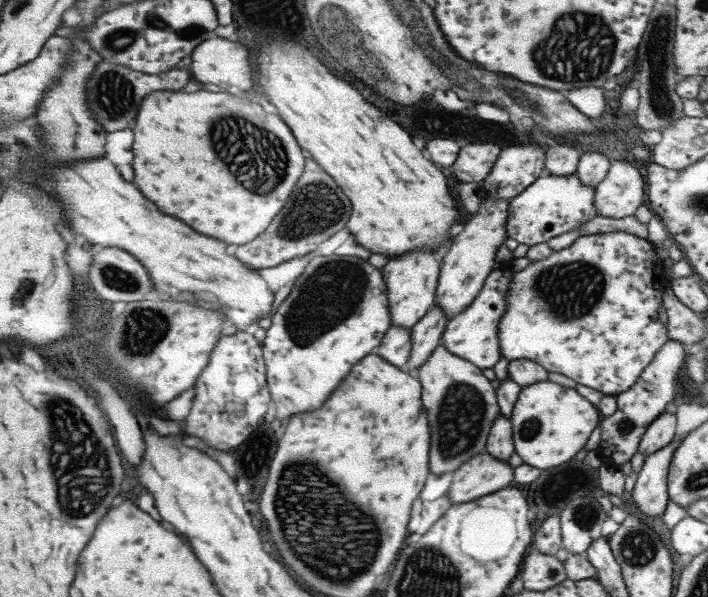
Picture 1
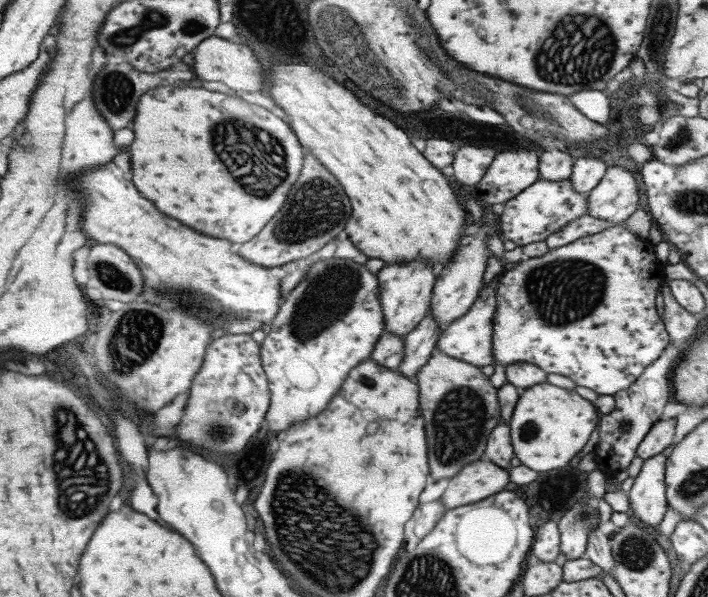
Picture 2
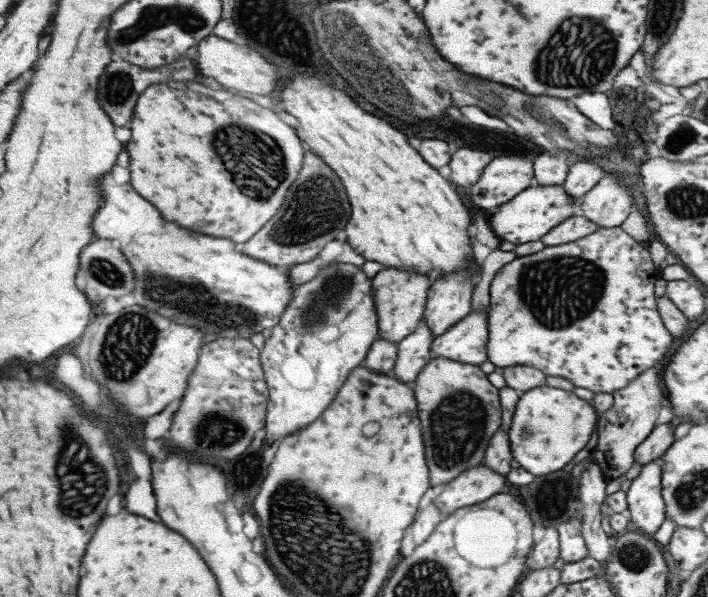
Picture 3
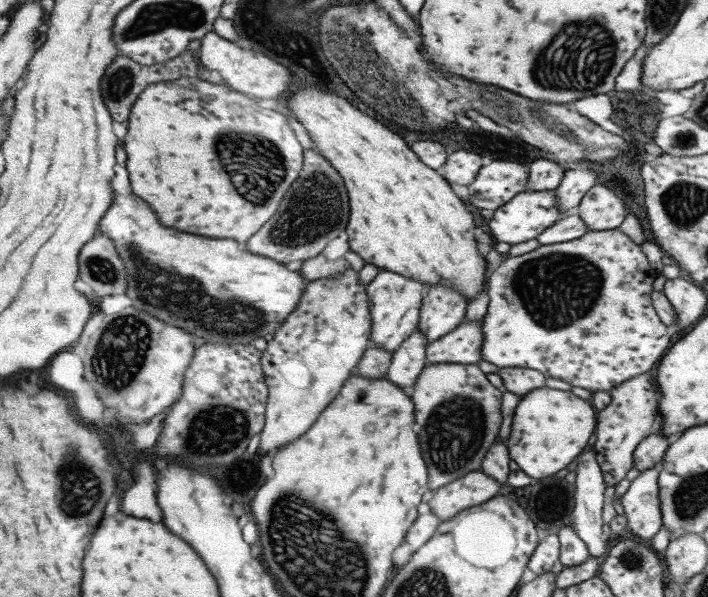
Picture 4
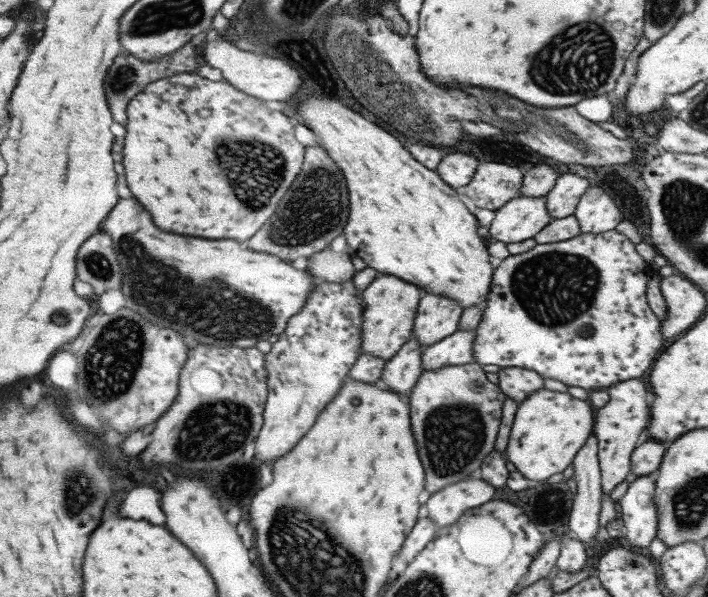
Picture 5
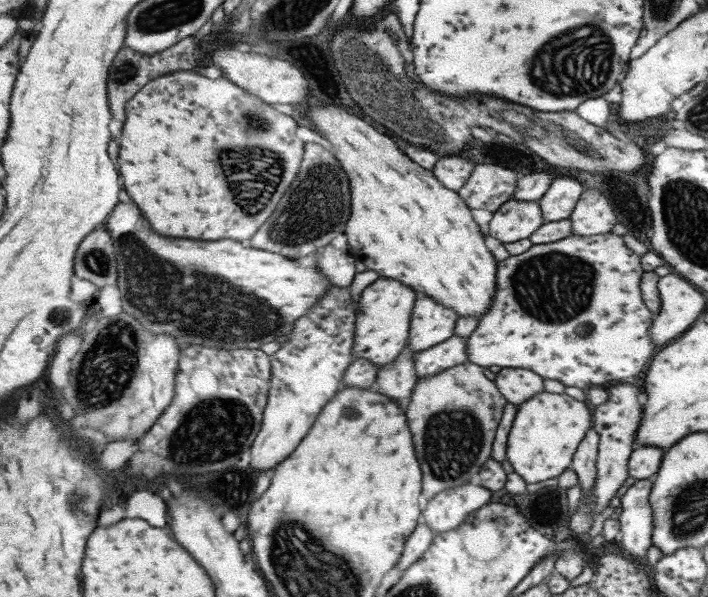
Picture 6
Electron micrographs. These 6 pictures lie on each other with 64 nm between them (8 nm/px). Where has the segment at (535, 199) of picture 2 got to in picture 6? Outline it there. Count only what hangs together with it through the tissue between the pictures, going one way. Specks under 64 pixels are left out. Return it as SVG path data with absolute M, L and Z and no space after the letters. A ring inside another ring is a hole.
M511 199L489 222L489 234L502 244L530 239L546 223L540 201Z

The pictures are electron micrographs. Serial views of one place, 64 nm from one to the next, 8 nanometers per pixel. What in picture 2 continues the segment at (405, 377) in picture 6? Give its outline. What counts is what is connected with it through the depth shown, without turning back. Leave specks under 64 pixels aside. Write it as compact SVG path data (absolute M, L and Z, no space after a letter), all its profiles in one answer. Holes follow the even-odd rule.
M430 312L415 330L405 336L406 353L404 364L399 366L399 372L407 375L410 379L417 376L421 367L429 362L437 350L442 331L439 322Z

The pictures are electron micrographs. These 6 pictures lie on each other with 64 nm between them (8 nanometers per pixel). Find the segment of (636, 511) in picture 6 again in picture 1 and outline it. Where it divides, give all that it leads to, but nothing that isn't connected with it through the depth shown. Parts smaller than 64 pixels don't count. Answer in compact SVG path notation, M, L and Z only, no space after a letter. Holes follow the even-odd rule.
M674 435L666 445L644 459L631 494L637 508L648 516L661 516L666 507L668 466L681 439Z

